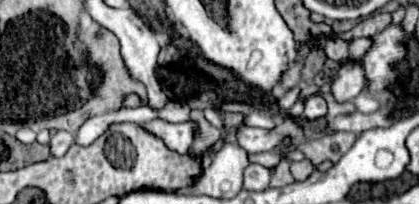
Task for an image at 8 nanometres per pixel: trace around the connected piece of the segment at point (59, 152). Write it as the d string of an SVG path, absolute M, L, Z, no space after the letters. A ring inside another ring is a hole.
M60 130L60 132L52 134L50 148L52 148L54 156L64 156L72 144L74 144L74 134L70 134L66 130Z

